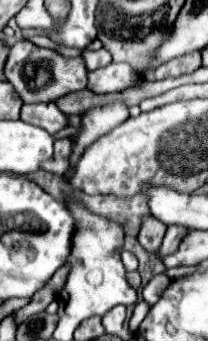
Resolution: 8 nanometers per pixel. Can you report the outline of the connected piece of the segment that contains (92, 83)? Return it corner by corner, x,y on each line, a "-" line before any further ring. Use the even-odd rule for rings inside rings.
112,62
106,68
88,72
86,88
94,94
110,94
112,90
126,88
132,82
132,66
126,62

